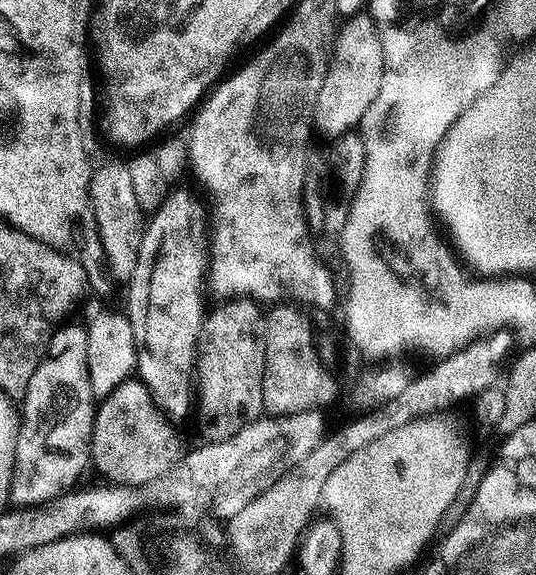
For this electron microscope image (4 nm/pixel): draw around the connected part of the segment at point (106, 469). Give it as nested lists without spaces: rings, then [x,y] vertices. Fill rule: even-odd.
[[[132,377],[123,383],[117,389],[113,389],[113,393],[109,393],[98,404],[95,413],[95,427],[91,431],[91,446],[89,448],[89,459],[101,474],[104,475],[104,480],[110,481],[115,485],[122,485],[125,487],[142,487],[144,483],[151,483],[155,479],[160,479],[166,471],[171,470],[175,466],[177,460],[180,458],[181,450],[179,451],[179,439],[175,436],[172,420],[168,418],[164,412],[159,410],[159,406],[153,401],[153,397],[149,393],[149,389],[138,378]]]

